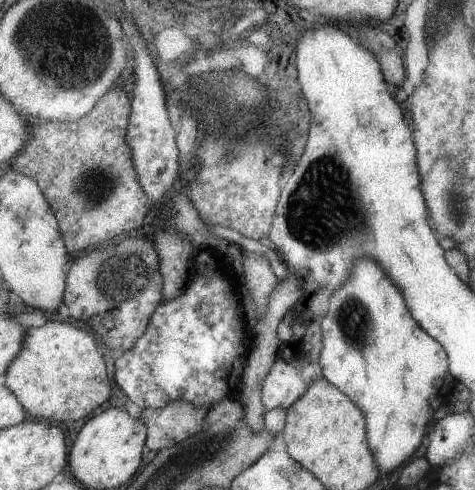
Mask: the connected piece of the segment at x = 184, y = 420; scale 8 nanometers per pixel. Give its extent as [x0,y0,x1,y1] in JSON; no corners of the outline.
[142,401,207,453]

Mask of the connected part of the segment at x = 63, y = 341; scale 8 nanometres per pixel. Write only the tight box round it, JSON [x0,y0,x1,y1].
[2,317,111,424]

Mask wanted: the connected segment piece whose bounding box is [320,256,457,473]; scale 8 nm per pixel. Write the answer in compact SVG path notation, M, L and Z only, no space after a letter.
M365 256L365 258L357 258L353 264L355 266L351 268L351 276L347 276L347 282L344 282L340 288L334 291L329 306L327 306L328 314L322 321L324 348L320 355L320 364L322 365L324 378L341 389L343 393L346 393L367 414L368 437L370 438L371 447L374 449L376 459L378 460L378 466L383 473L386 471L391 472L395 468L399 468L401 464L407 463L407 460L419 450L419 446L423 442L423 436L429 433L435 411L441 406L450 404L451 393L456 389L457 380L450 372L450 359L448 358L446 349L433 336L430 336L430 333L425 328L422 328L422 325L413 317L410 306L405 302L403 292L393 284L393 280L379 266L379 262L373 260L373 258L369 258L369 256Z

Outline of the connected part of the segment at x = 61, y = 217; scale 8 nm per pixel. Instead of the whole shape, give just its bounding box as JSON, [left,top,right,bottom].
[10,88,153,255]

